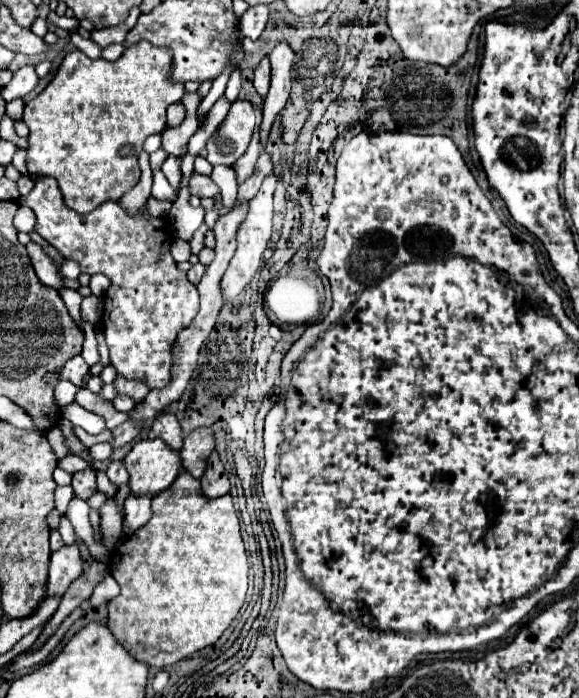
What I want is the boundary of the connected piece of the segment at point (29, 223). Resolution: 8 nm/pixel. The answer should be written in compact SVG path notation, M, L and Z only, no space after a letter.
M20 206L15 217L14 226L19 232L29 233L34 230L36 216L29 208Z

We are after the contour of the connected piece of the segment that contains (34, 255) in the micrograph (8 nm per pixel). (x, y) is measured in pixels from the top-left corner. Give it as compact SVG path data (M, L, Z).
M29 242L29 244L27 244L27 252L29 252L29 256L31 256L35 274L37 274L37 278L39 278L43 284L47 284L47 286L51 286L51 288L55 288L55 290L65 288L63 278L59 276L53 260L51 260L47 254L41 254L41 246L39 246L37 242Z

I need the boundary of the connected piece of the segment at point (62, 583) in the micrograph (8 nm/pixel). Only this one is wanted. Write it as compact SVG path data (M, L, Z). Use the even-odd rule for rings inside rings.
M77 544L63 546L61 550L55 550L51 554L51 566L49 566L49 582L47 582L47 594L57 596L63 594L69 584L79 578L83 572L83 560L79 554Z

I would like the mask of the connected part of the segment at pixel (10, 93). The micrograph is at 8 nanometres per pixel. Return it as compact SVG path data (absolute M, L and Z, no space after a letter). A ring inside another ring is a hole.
M23 66L21 70L17 70L13 74L13 80L1 90L1 98L5 102L11 102L15 98L25 98L37 86L37 82L39 82L39 78L37 78L33 66Z

